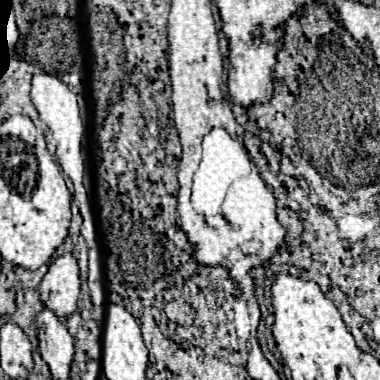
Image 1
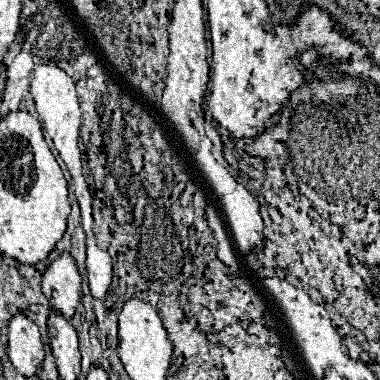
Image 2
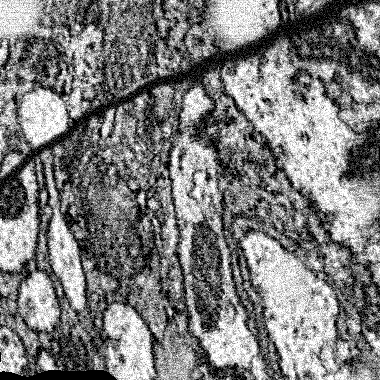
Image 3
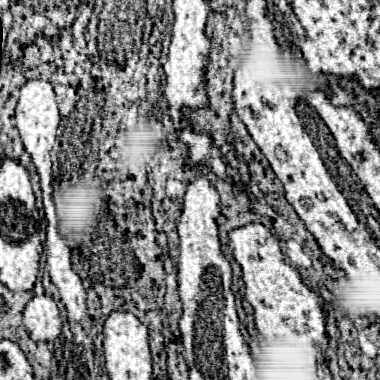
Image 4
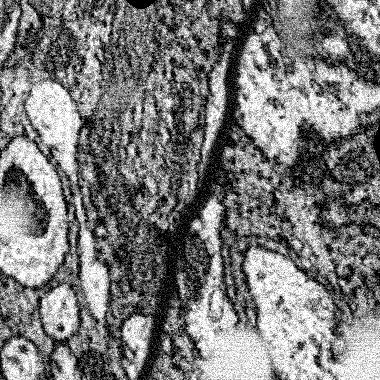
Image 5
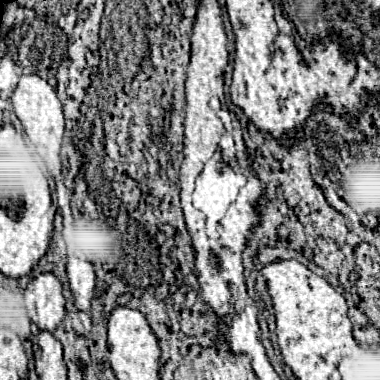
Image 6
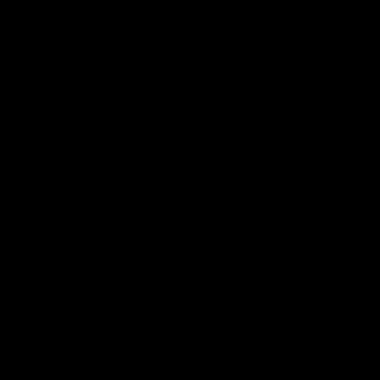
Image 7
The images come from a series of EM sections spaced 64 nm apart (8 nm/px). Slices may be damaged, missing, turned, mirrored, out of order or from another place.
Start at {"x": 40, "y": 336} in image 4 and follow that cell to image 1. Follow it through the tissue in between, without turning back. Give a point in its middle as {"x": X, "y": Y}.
{"x": 60, "y": 285}

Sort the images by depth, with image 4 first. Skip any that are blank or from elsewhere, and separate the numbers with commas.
4, 3, 5, 6, 2, 1

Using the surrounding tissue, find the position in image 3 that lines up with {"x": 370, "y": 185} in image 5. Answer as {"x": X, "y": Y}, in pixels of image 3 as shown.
{"x": 376, "y": 180}

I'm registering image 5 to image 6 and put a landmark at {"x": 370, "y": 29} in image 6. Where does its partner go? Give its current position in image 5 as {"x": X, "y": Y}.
{"x": 355, "y": 24}

